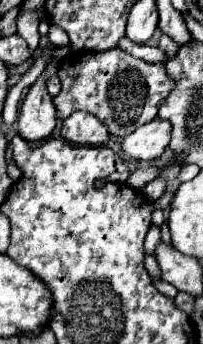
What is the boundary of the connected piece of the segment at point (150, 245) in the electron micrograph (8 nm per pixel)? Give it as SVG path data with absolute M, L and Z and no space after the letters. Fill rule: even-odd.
M149 225L149 231L147 231L147 235L145 235L145 251L147 251L147 253L153 255L153 249L155 249L157 239L161 239L159 227L157 227L157 225Z

